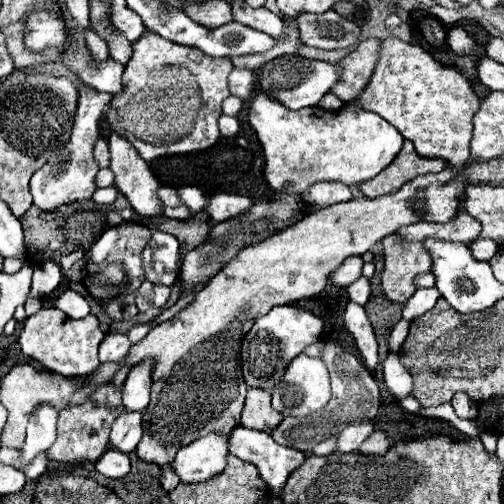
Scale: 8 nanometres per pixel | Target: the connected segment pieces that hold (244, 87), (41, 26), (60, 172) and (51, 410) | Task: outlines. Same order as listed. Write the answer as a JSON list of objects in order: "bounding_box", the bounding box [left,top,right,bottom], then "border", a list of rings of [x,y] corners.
[{"bounding_box":[228,68,402,192],"border":[[[232,68],[228,86],[232,96],[248,104],[248,122],[256,130],[266,158],[264,174],[276,192],[282,190],[286,182],[292,184],[294,192],[306,192],[320,180],[338,180],[356,186],[380,174],[402,148],[402,134],[360,104],[350,102],[336,112],[318,106],[290,110],[268,92],[258,90],[256,72],[248,68]]]},{"bounding_box":[24,12,66,52],"border":[[[32,12],[26,16],[24,44],[36,52],[48,46],[60,46],[66,40],[64,26],[64,18],[52,12]]]},{"bounding_box":[30,86,110,210],"border":[[[82,86],[78,92],[80,92],[78,112],[74,118],[74,128],[72,128],[72,136],[70,136],[68,144],[56,156],[52,156],[38,172],[34,172],[34,176],[30,180],[30,192],[34,196],[34,204],[40,210],[54,210],[60,204],[70,204],[76,200],[90,200],[92,192],[96,190],[94,176],[98,172],[98,164],[96,164],[92,152],[94,152],[96,140],[100,136],[98,134],[100,114],[102,114],[104,106],[110,102],[110,98],[108,98],[110,94],[94,90],[90,86]]]},{"bounding_box":[22,404,58,462],"border":[[[40,404],[30,416],[26,444],[22,446],[22,462],[30,462],[36,454],[46,452],[56,440],[58,410],[52,404]]]}]

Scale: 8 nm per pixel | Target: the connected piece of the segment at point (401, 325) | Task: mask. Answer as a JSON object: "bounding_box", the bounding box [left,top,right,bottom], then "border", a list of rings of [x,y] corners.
{"bounding_box":[388,320,410,352],"border":[[[400,320],[400,322],[392,328],[392,332],[390,332],[390,340],[388,340],[392,352],[398,352],[398,350],[400,350],[402,342],[404,342],[406,336],[408,336],[408,326],[410,326],[408,320]]]}

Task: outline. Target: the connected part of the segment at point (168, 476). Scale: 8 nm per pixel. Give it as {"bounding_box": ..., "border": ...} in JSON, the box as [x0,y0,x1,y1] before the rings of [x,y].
{"bounding_box":[162,466,180,492],"border":[[[164,466],[162,468],[162,488],[164,488],[164,492],[174,490],[178,486],[178,482],[180,480],[176,480],[176,474],[170,470],[170,466]]]}

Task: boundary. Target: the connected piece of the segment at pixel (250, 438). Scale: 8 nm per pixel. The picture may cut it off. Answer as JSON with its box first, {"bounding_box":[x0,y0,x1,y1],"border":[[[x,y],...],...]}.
{"bounding_box":[230,426,306,496],"border":[[[238,426],[238,428],[232,430],[232,434],[230,434],[230,454],[238,456],[244,462],[252,462],[258,468],[262,480],[268,484],[268,488],[272,490],[274,496],[280,496],[282,494],[288,476],[306,460],[306,454],[304,452],[294,450],[294,448],[286,448],[286,446],[280,446],[266,432],[250,430],[250,428],[244,428],[244,426]]]}

